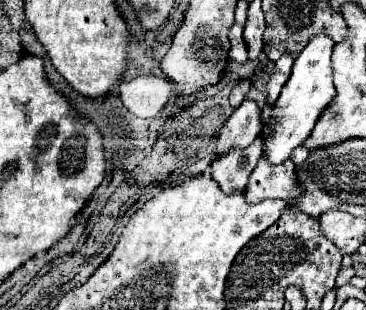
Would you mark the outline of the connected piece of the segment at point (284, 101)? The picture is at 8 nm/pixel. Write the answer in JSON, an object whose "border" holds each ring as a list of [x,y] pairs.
{"border":[[[326,33],[314,35],[308,45],[302,49],[302,53],[296,57],[292,75],[288,83],[284,85],[278,101],[276,101],[276,123],[264,125],[262,137],[264,137],[264,153],[268,155],[270,163],[278,165],[286,161],[294,147],[302,145],[306,137],[310,137],[314,125],[318,123],[324,109],[336,99],[336,87],[334,87],[334,75],[332,75],[332,47],[334,41]]]}

